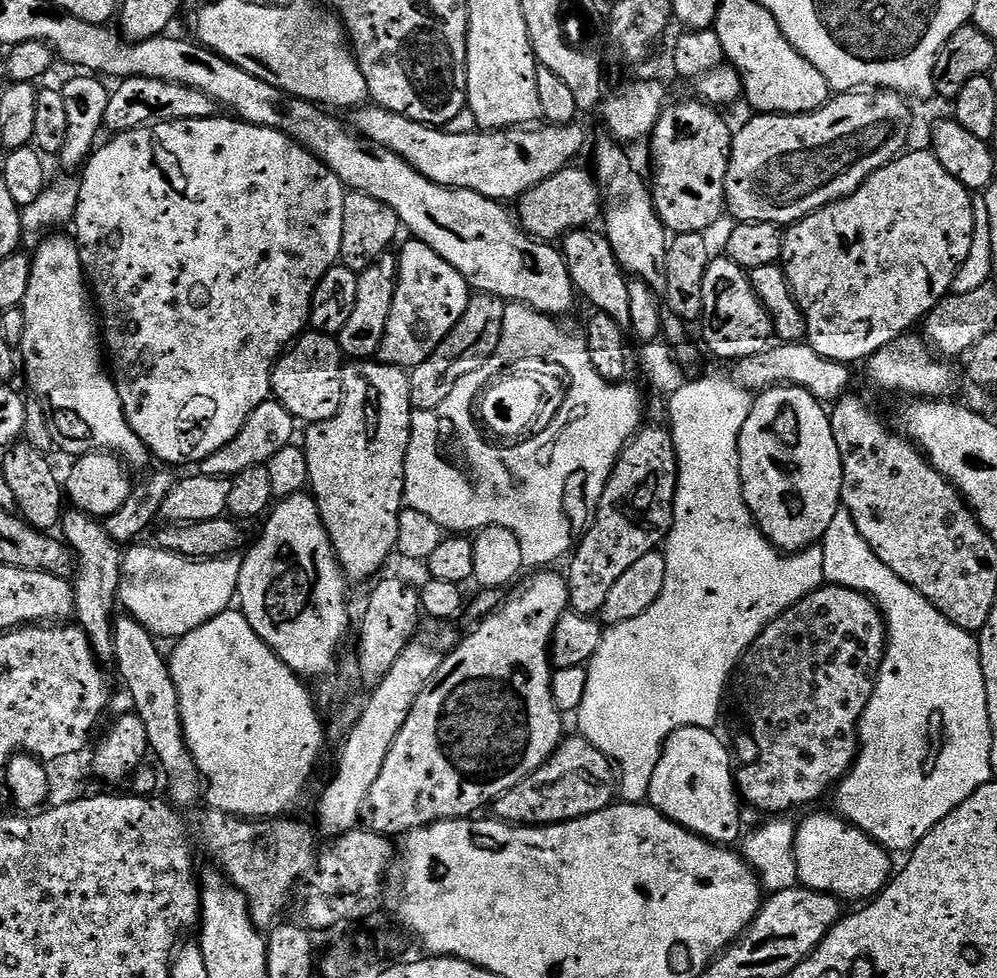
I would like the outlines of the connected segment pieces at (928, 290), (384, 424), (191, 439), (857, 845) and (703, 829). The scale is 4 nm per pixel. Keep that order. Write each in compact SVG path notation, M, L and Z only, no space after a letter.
M908 150L899 158L882 166L862 185L854 194L836 200L825 208L819 208L808 216L803 216L791 225L784 233L784 254L782 267L786 278L792 287L792 293L796 295L796 301L800 303L800 309L806 318L806 330L808 335L806 343L810 345L822 358L833 360L839 364L855 365L855 360L867 361L878 350L882 350L890 342L894 342L899 336L905 335L909 330L921 323L925 316L929 316L942 302L944 297L952 292L952 284L956 281L958 270L966 262L970 254L970 246L974 242L974 230L976 229L976 208L972 204L973 193L964 187L964 184L947 172L942 162L938 160L932 150L927 152L912 152Z
M376 358L345 363L344 401L338 414L326 422L307 425L304 440L302 436L306 462L310 465L310 495L318 506L326 534L336 551L336 560L349 581L371 581L377 575L375 572L396 552L398 518L406 507L404 475L414 415L408 377L405 369L382 364Z
M228 118L232 120L220 119L166 120L153 122L147 128L135 128L129 132L113 135L108 138L112 140L106 141L107 139L105 139L88 157L82 169L82 179L80 180L78 210L74 221L74 229L76 228L74 239L80 248L80 261L84 267L84 275L90 285L91 295L94 297L98 308L98 303L100 303L101 309L99 308L98 316L102 321L102 344L106 349L107 359L110 361L110 375L116 381L118 398L122 398L124 413L134 430L134 434L138 434L138 438L142 438L142 442L155 459L157 456L158 459L165 460L168 463L165 465L168 466L176 466L172 464L192 464L192 466L196 466L199 465L200 461L210 458L210 454L214 454L214 450L222 450L222 446L226 446L226 442L233 440L238 434L238 430L242 430L246 418L250 418L250 414L254 410L258 410L258 406L262 406L262 402L270 399L272 396L272 369L275 368L276 361L284 355L289 345L299 340L309 327L312 318L312 295L314 290L318 286L318 282L322 282L324 275L332 268L337 267L340 251L342 250L342 206L344 205L346 189L341 180L323 162L318 158L314 158L314 154L310 154L301 144L297 144L289 136L283 136L280 132L275 132L269 128L260 128L256 124L245 124L239 118Z
M812 814L799 821L795 834L795 866L797 881L816 892L827 892L837 899L868 900L883 891L891 879L891 855L876 840L843 817Z
M682 727L668 736L664 744L663 754L654 775L650 780L648 802L658 809L668 820L690 829L697 836L711 841L713 844L732 846L743 837L742 816L738 809L732 808L732 803L738 800L738 790L735 786L734 758L731 749L716 736L713 729L704 727Z

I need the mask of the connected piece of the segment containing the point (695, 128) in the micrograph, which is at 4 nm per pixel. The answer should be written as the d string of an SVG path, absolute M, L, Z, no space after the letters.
M703 99L684 100L681 104L669 103L665 107L663 116L660 117L660 122L656 126L656 131L650 137L650 145L652 144L652 180L650 176L650 191L652 194L652 202L656 206L656 213L660 216L660 220L664 223L665 228L669 233L679 234L681 232L703 232L707 233L708 228L712 228L719 222L723 216L726 216L726 201L724 191L726 190L726 172L728 170L728 159L732 153L732 138L734 135L733 129L728 129L728 124L719 116L717 109L713 105L705 102Z

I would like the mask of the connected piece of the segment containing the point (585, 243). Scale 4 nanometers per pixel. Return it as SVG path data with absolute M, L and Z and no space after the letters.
M577 230L563 237L562 255L572 279L572 287L581 297L588 296L596 312L604 312L622 325L631 325L629 277L620 265L607 235L603 231L592 231L596 230Z

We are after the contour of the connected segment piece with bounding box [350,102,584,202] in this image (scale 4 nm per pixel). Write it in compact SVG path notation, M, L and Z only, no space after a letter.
M371 102L355 109L351 116L351 127L359 135L363 136L365 140L372 140L378 146L398 154L430 182L441 184L444 188L469 188L472 192L501 202L519 201L524 193L529 192L534 186L538 186L538 182L546 182L546 178L550 178L550 174L558 174L558 170L569 167L575 161L572 159L584 148L584 132L576 122L571 124L544 122L539 126L477 130L470 134L454 134L431 124L419 124L402 114L394 114Z

